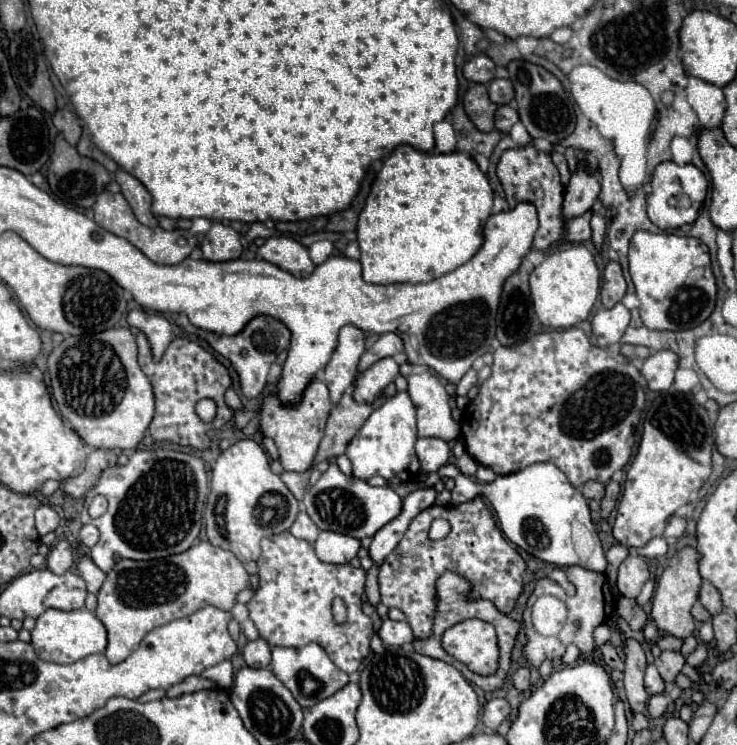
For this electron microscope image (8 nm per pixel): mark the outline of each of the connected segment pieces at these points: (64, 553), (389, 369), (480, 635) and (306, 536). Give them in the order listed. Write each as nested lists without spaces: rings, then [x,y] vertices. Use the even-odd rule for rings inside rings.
[[[57,541],[47,555],[47,569],[61,575],[73,565],[73,549],[69,541]]]
[[[385,357],[373,363],[373,367],[357,375],[353,399],[357,403],[373,403],[381,395],[383,387],[397,377],[397,373],[399,373],[399,365],[393,357]]]
[[[467,619],[447,629],[441,645],[477,675],[493,675],[499,667],[497,633],[491,625],[475,625],[475,619]]]
[[[301,511],[301,513],[297,515],[297,519],[295,519],[295,523],[293,523],[293,527],[291,527],[289,531],[291,531],[297,539],[303,539],[303,541],[307,541],[307,543],[315,543],[317,535],[319,535],[317,525],[309,519],[309,515],[307,515],[305,511]]]

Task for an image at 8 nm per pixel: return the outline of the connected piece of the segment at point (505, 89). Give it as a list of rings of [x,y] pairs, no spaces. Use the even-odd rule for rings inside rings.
[[[493,79],[487,85],[487,89],[489,89],[489,99],[493,99],[493,103],[497,103],[497,105],[511,103],[515,97],[515,91],[513,91],[513,85],[509,79]]]

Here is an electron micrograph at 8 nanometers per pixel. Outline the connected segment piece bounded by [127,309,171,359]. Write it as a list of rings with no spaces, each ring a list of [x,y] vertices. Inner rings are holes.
[[[131,309],[127,315],[129,325],[135,325],[139,331],[143,331],[149,337],[153,357],[159,359],[167,345],[171,343],[171,325],[169,321],[159,313],[149,313],[145,309]]]

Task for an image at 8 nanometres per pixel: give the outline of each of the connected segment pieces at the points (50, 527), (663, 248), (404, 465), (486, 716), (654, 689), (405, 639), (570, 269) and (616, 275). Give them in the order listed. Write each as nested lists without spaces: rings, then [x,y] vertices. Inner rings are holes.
[[[45,503],[41,507],[37,507],[37,511],[35,511],[35,529],[37,529],[39,537],[45,537],[47,533],[55,531],[57,525],[59,525],[59,517],[57,517],[53,507],[49,507]]]
[[[637,231],[629,247],[629,275],[641,301],[641,321],[649,329],[681,331],[701,325],[715,309],[717,281],[703,241],[673,233]]]
[[[399,391],[369,415],[365,425],[357,431],[357,435],[349,443],[345,455],[351,459],[353,475],[357,479],[369,479],[373,475],[381,475],[385,479],[397,477],[403,483],[407,483],[419,477],[415,441],[417,441],[415,407],[413,407],[413,401],[409,399],[409,393]]]
[[[491,699],[483,707],[483,723],[487,729],[495,729],[499,727],[501,721],[507,719],[509,713],[511,713],[511,707],[505,699]]]
[[[649,665],[647,667],[647,675],[645,675],[645,689],[649,695],[655,695],[655,693],[663,693],[665,691],[665,681],[661,679],[659,671],[655,665]]]
[[[385,619],[381,629],[379,629],[379,637],[383,639],[383,643],[389,647],[401,647],[403,643],[411,643],[413,641],[413,631],[409,627],[407,621],[393,621],[393,619]]]
[[[571,245],[563,251],[549,253],[545,261],[539,267],[535,267],[529,277],[535,315],[545,327],[553,329],[573,327],[589,317],[599,293],[599,283],[601,275],[595,257],[585,245]]]
[[[609,261],[603,271],[603,285],[601,285],[601,301],[603,307],[609,309],[621,301],[621,297],[627,291],[627,283],[621,271],[621,265],[617,261]]]

